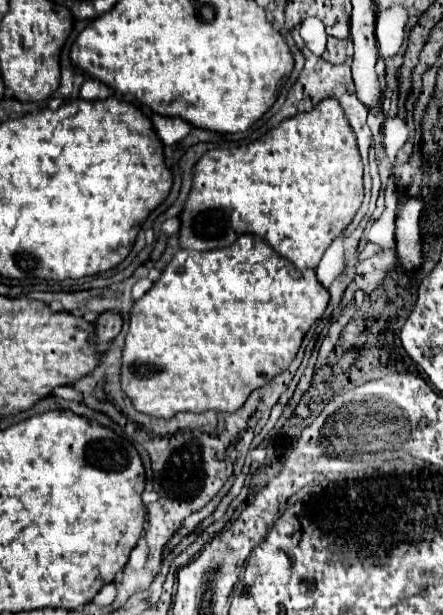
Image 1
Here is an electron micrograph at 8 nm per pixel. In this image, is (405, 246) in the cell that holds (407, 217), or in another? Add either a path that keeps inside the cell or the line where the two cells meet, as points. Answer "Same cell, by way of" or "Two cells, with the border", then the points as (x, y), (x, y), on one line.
Same cell, by way of (407, 232)

